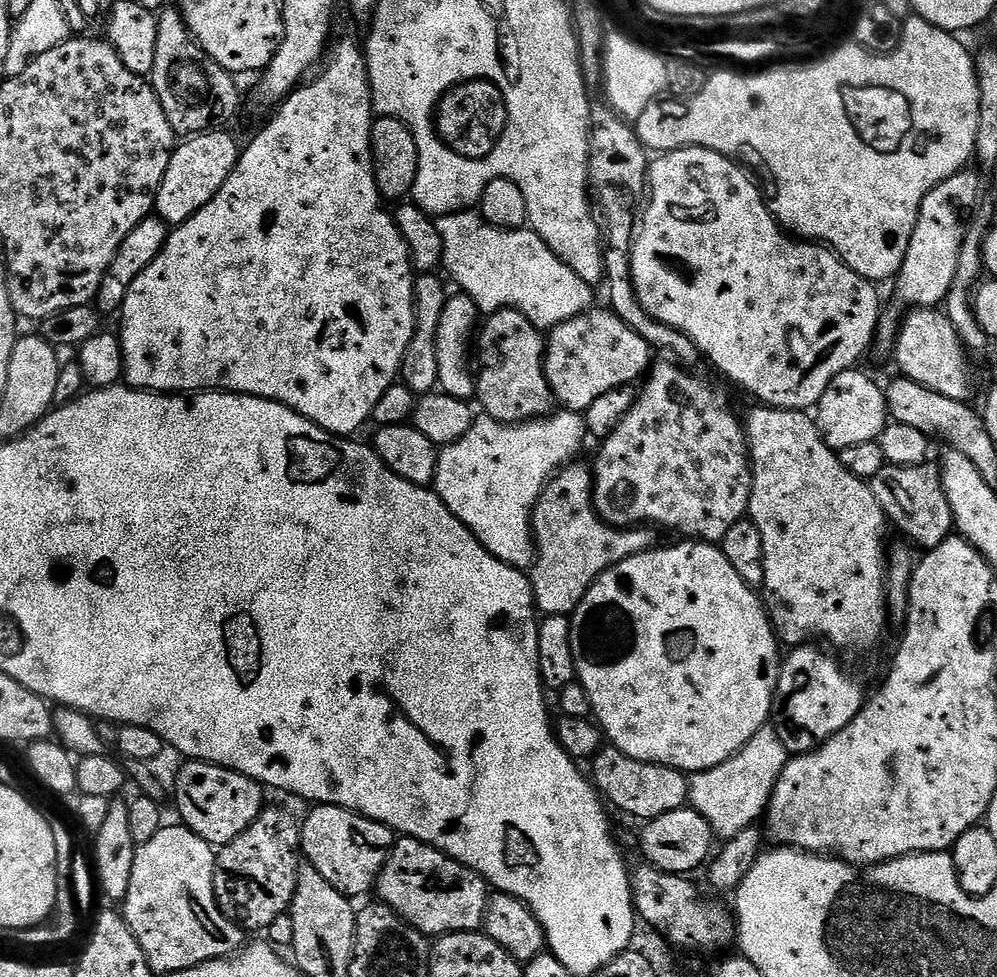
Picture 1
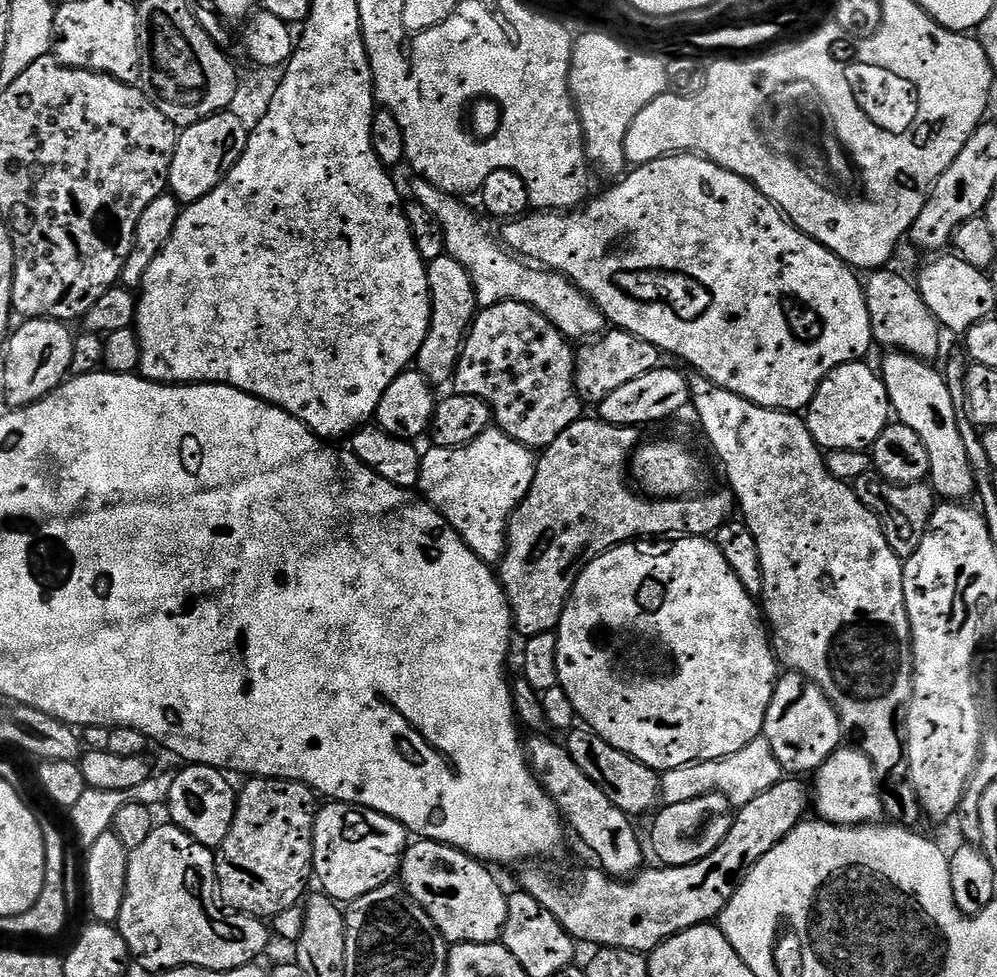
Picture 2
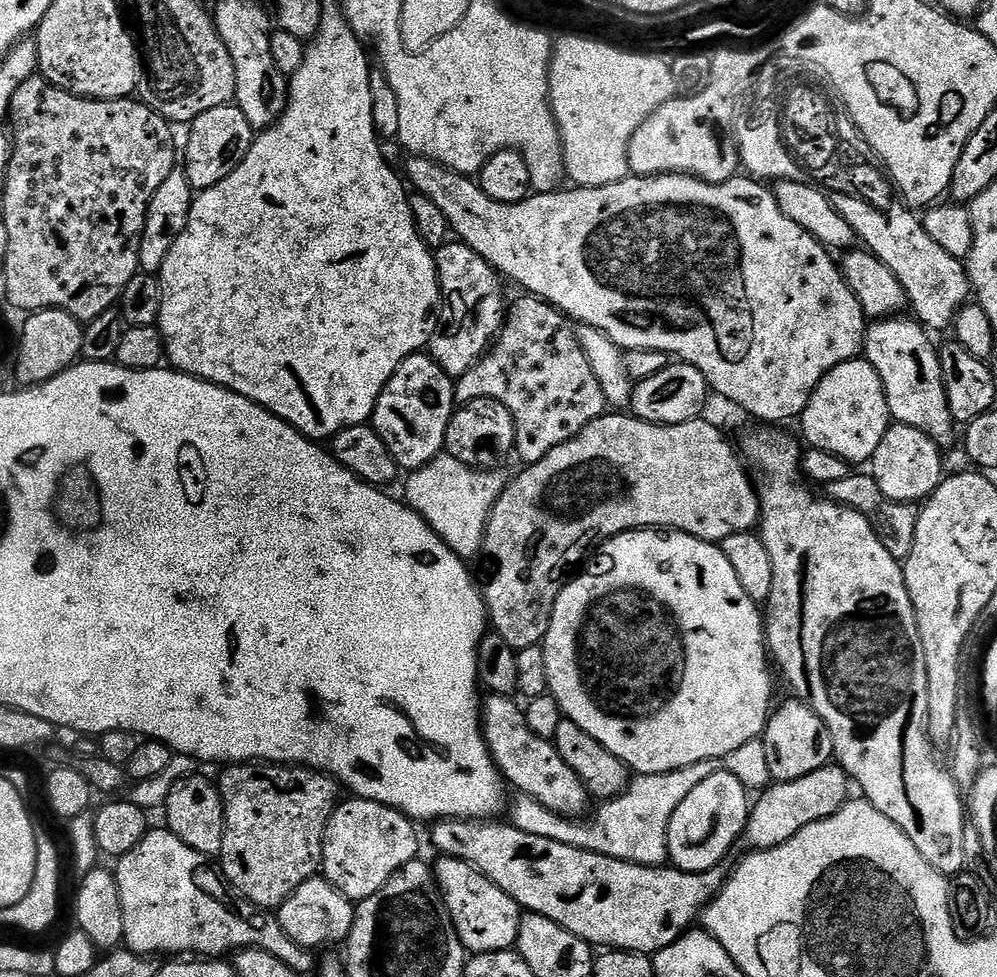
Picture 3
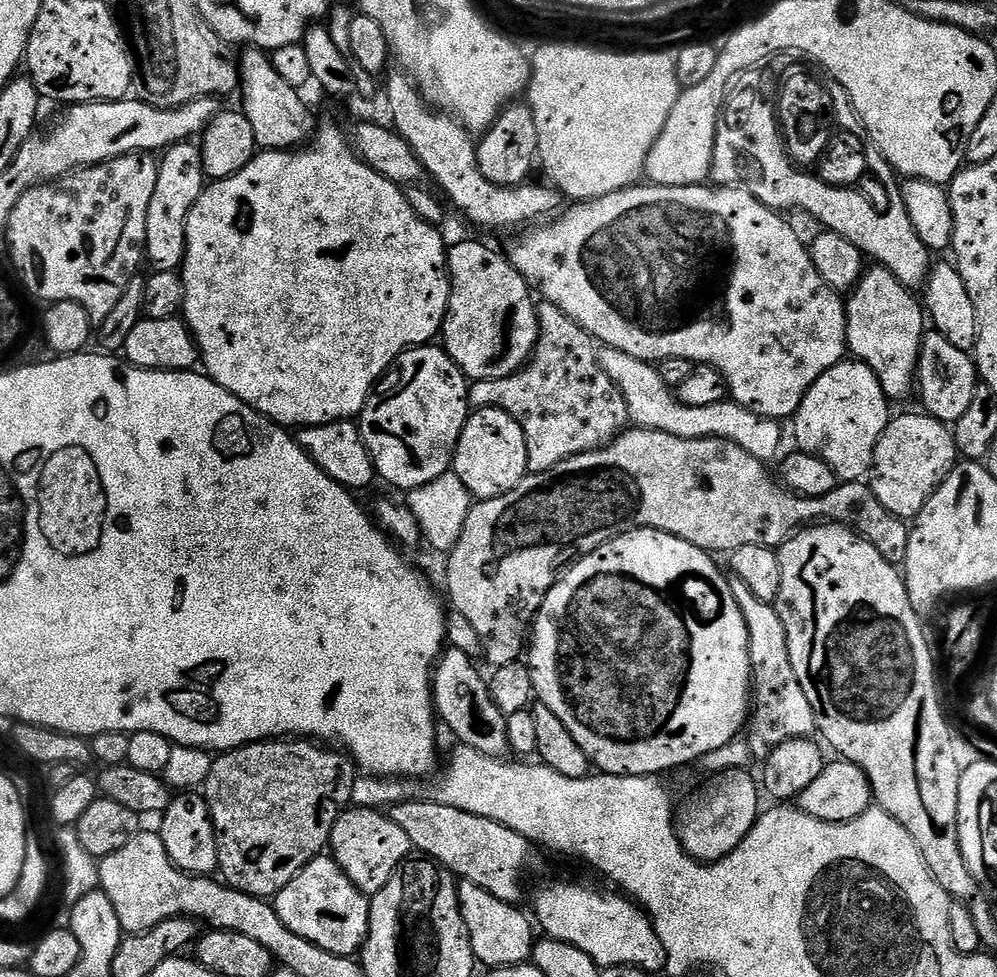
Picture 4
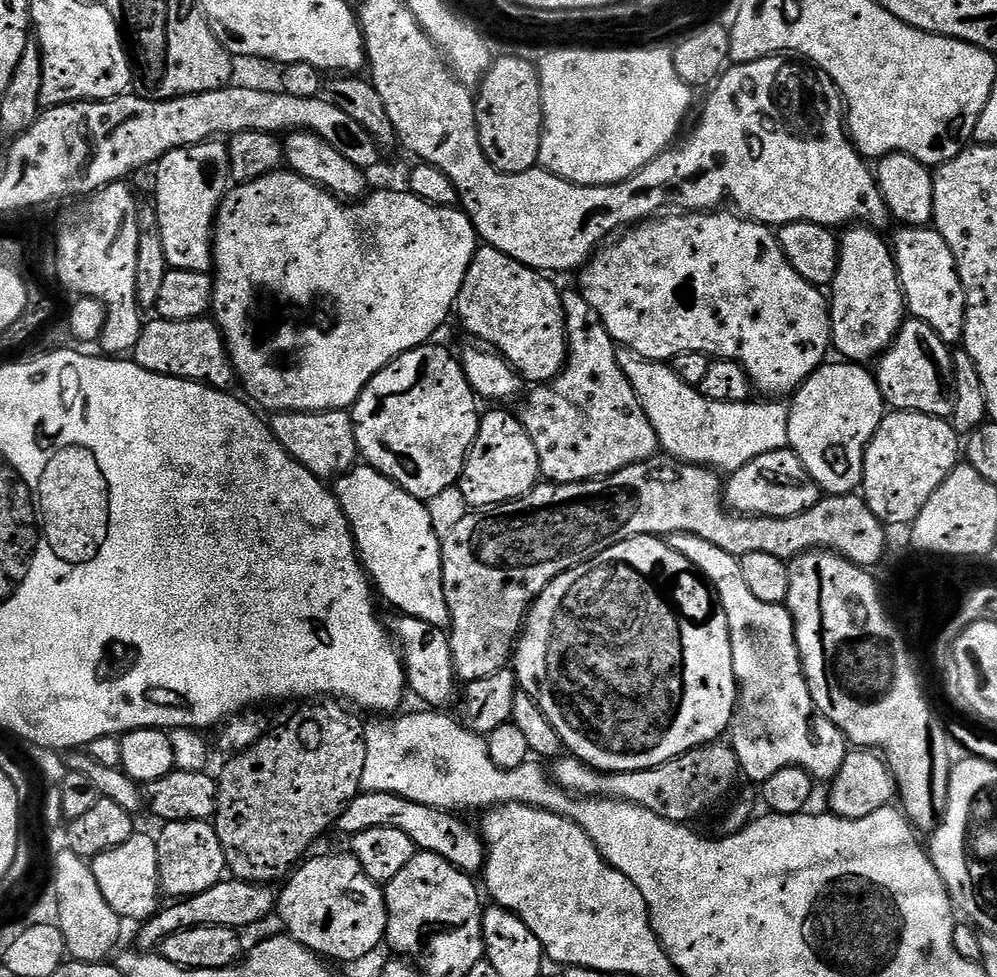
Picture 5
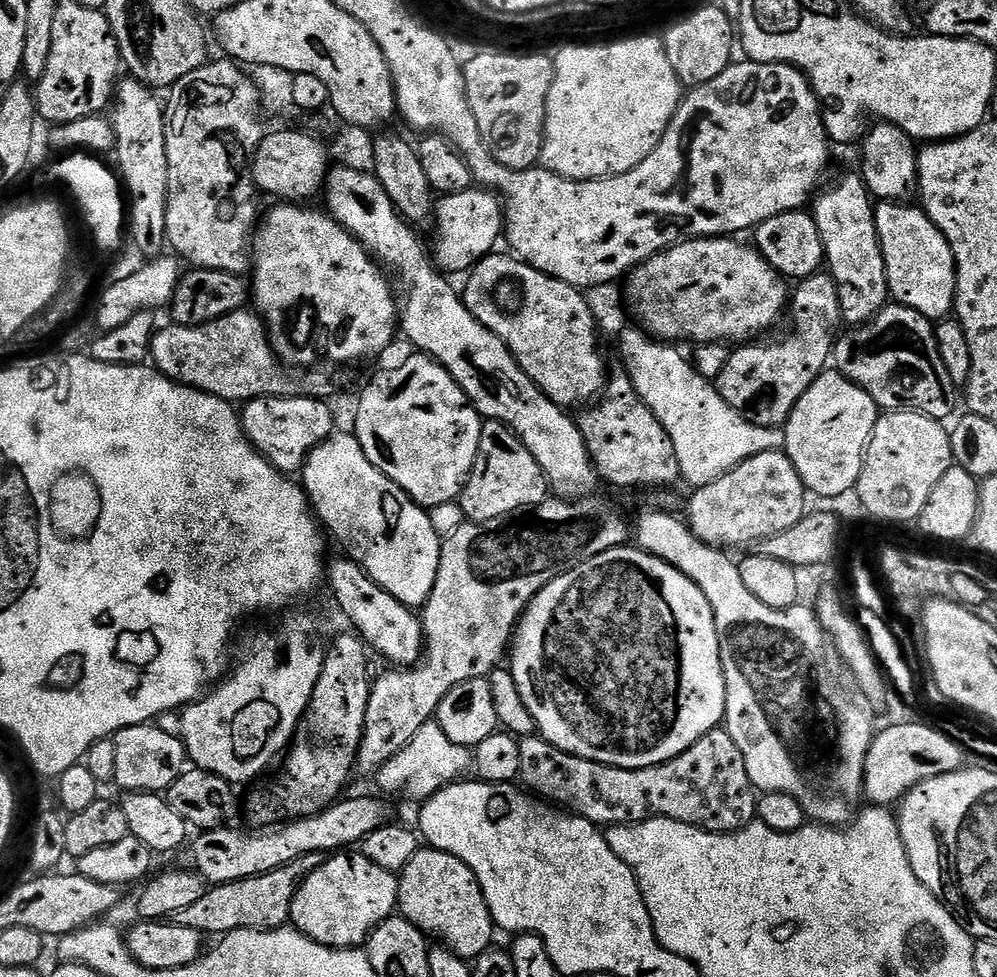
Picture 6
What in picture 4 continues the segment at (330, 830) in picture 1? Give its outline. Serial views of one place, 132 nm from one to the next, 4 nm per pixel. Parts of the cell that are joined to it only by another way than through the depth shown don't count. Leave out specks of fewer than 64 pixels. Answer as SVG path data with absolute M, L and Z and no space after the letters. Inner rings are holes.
M349 807L340 815L338 822L334 822L330 855L346 878L350 878L350 882L354 882L354 886L369 898L376 896L378 890L390 882L412 851L412 843L410 838L406 838L406 833L387 814L375 808Z

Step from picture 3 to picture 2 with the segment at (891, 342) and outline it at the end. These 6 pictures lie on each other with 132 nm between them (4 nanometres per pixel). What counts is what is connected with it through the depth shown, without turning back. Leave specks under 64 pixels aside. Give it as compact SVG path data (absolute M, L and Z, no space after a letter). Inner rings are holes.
M892 350L887 353L882 367L882 379L888 391L888 402L895 419L899 423L910 426L918 438L922 438L922 446L926 446L926 458L930 458L928 480L930 487L937 497L948 502L964 502L976 491L974 472L970 468L970 461L966 456L965 443L962 442L961 431L958 430L958 418L951 401L950 390L947 389L945 373L935 363L920 360L908 352Z

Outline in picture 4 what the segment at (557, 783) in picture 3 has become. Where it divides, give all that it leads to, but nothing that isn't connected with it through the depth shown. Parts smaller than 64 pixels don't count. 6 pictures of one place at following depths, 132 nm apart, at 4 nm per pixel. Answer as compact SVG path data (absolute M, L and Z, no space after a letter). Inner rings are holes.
M449 647L441 655L432 673L432 699L434 710L441 725L444 724L457 736L465 748L486 754L499 760L509 755L506 724L508 717L498 710L492 697L492 689L486 676L475 668L473 657L462 654L462 650Z

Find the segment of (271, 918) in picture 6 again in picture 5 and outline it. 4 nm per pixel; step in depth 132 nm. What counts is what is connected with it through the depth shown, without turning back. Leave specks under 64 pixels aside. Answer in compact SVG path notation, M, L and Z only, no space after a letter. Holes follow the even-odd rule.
M225 878L219 884L210 886L197 896L186 896L177 899L167 908L161 907L150 919L143 921L136 932L135 947L145 954L152 954L159 949L160 943L170 934L178 934L178 930L190 930L202 926L222 926L223 928L235 928L245 930L251 924L264 920L268 915L273 915L278 904L278 896L271 887L262 884L251 884L245 880Z

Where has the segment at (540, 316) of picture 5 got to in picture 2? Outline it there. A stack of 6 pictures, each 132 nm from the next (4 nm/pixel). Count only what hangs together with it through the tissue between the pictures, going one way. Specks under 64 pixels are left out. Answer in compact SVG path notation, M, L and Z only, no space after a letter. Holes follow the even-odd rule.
M447 254L439 256L427 261L427 265L428 285L432 295L432 317L426 342L422 342L422 350L418 350L414 364L433 386L440 386L447 385L456 375L460 349L463 348L464 337L476 319L478 305L470 274L466 274L466 270L453 256Z

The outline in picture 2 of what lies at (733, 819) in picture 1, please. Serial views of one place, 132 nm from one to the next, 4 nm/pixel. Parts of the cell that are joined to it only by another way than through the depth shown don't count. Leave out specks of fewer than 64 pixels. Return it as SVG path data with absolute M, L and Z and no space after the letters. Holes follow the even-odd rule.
M755 740L750 742L750 746L742 746L742 750L738 754L727 756L724 760L707 760L701 764L687 764L663 773L660 778L661 797L716 792L727 798L732 803L733 809L738 810L742 806L754 802L754 798L758 798L758 794L766 794L766 790L770 790L770 786L774 786L782 779L782 769L778 758L769 755L765 760L755 760L760 748L762 752L761 741Z

